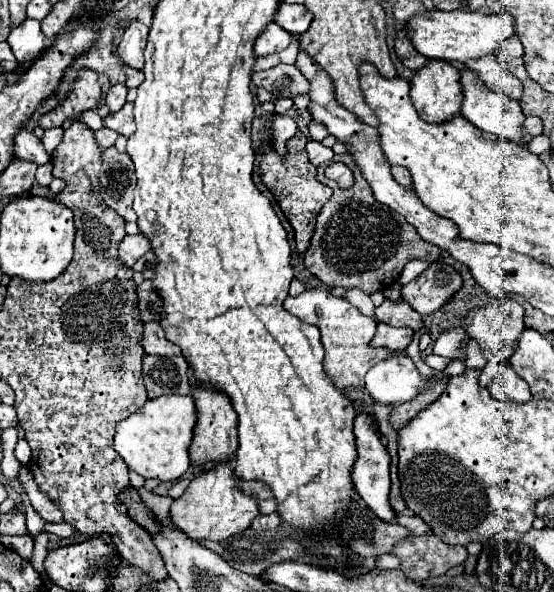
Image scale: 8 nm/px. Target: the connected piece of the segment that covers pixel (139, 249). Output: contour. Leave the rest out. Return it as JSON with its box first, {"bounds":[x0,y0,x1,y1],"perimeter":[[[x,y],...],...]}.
{"bounds":[117,233,151,267],"perimeter":[[[141,233],[137,235],[127,235],[121,243],[119,243],[119,253],[117,253],[117,259],[123,267],[133,267],[135,261],[139,257],[143,257],[147,251],[151,249],[151,243],[141,237]]]}

